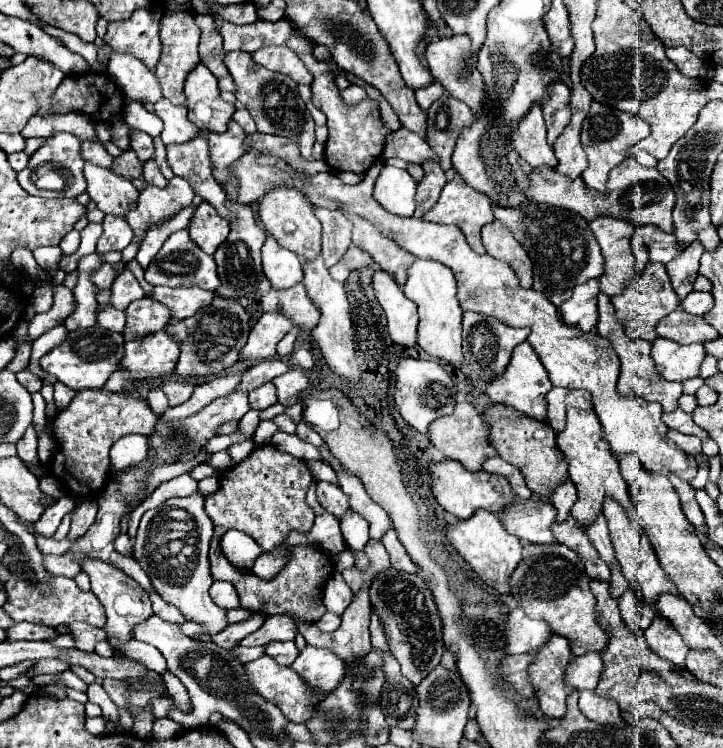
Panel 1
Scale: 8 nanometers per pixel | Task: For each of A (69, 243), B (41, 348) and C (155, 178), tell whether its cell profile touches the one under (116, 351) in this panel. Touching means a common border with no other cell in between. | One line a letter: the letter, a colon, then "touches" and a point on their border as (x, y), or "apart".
A: apart
B: touches (48, 352)
C: apart

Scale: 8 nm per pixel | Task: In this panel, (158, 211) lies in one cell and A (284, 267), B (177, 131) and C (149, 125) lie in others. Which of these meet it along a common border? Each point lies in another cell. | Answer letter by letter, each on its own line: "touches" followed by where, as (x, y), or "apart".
A: apart
B: apart
C: apart

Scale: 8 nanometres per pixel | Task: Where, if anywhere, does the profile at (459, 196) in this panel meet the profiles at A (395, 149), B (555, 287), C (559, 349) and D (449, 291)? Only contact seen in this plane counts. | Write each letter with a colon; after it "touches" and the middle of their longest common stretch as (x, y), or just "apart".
A: apart
B: touches (492, 211)
C: touches (461, 232)
D: apart

